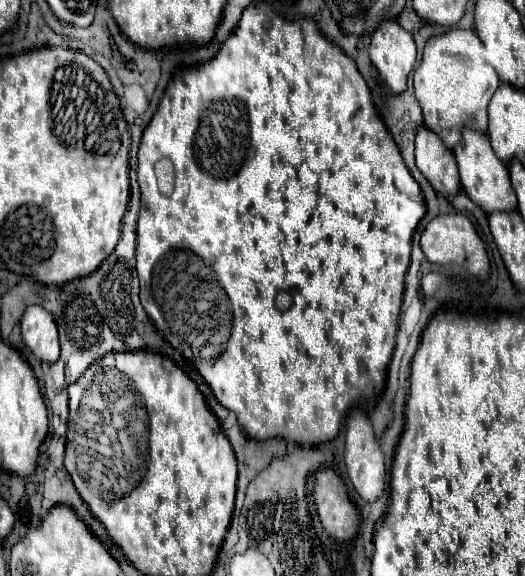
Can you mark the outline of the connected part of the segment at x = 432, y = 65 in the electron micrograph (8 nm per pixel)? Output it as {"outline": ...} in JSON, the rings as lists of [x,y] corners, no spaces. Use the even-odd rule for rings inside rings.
{"outline":[[[448,31],[432,37],[426,43],[422,63],[414,73],[414,95],[422,107],[424,125],[434,131],[450,149],[454,149],[462,139],[462,129],[468,127],[478,133],[486,133],[488,129],[486,107],[498,89],[500,79],[486,59],[480,59],[482,49],[482,41],[474,31]]]}

